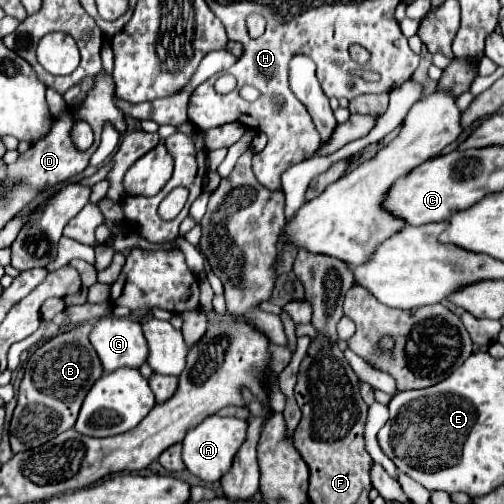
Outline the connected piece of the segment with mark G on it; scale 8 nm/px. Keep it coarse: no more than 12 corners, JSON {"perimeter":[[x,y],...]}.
{"perimeter":[[105,316],[89,340],[107,374],[141,368],[147,340],[137,320]]}

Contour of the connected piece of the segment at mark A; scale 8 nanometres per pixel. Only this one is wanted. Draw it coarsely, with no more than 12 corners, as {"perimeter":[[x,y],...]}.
{"perimeter":[[209,416],[183,440],[183,462],[217,482],[247,438],[247,422]]}

